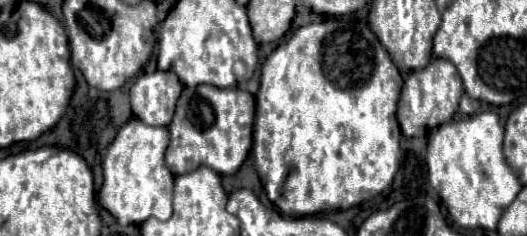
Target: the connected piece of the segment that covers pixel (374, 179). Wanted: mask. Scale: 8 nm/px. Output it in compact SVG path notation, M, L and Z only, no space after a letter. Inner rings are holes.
M336 17L336 19L328 19L322 23L310 23L300 27L286 43L278 45L270 57L266 59L266 63L262 65L260 87L256 93L256 121L253 126L253 143L252 153L254 157L254 165L256 171L260 175L260 181L266 189L268 199L284 211L288 215L316 215L316 213L326 213L338 210L347 210L354 205L360 205L368 199L374 199L378 193L382 193L384 189L388 189L392 185L392 179L396 175L400 167L401 152L400 147L401 130L396 118L396 111L400 93L403 86L403 79L396 69L396 65L392 63L388 51L378 43L376 35L370 31L368 23L358 21L356 17Z

